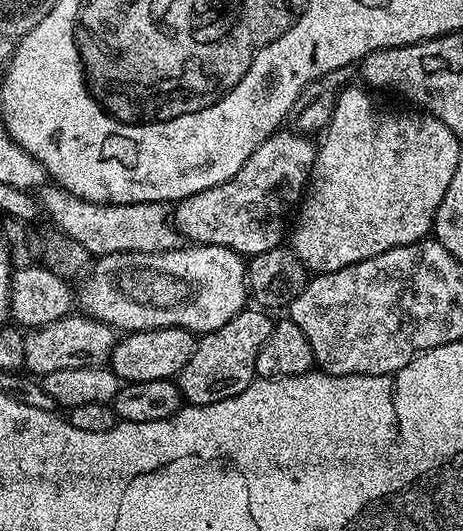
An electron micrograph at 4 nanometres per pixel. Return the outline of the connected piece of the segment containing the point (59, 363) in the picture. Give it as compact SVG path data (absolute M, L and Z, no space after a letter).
M71 312L45 326L29 329L24 335L24 370L32 376L63 372L65 368L90 368L105 365L111 359L118 334L113 327L82 312Z

